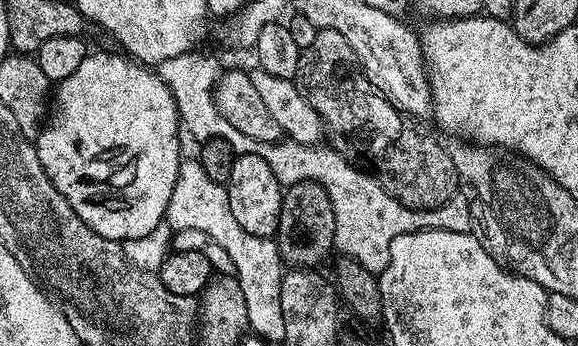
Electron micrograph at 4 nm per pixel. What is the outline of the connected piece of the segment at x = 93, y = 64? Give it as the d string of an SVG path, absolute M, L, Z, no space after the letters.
M105 51L86 54L83 65L79 65L71 77L56 84L51 114L35 136L39 161L55 189L67 197L69 207L75 209L78 217L91 225L99 237L118 241L147 237L151 229L163 222L167 201L171 201L171 189L175 189L183 162L172 93L148 66L121 55L108 55Z

